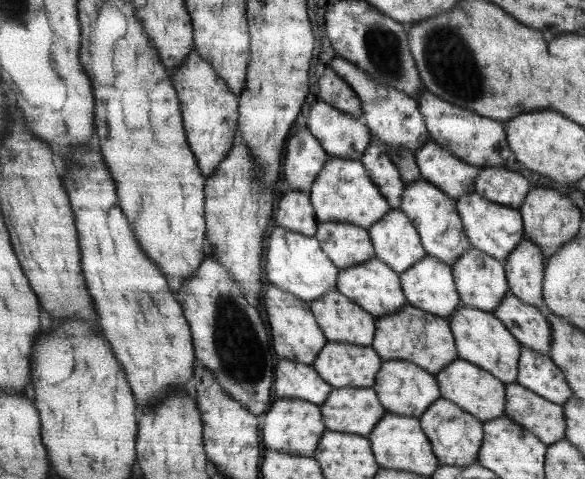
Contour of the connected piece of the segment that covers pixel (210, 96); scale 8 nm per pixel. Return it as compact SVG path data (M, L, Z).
M193 49L174 68L170 82L180 105L182 126L189 149L196 159L201 175L207 178L213 175L218 163L221 163L233 145L238 118L238 98L215 75L209 63L201 59Z

